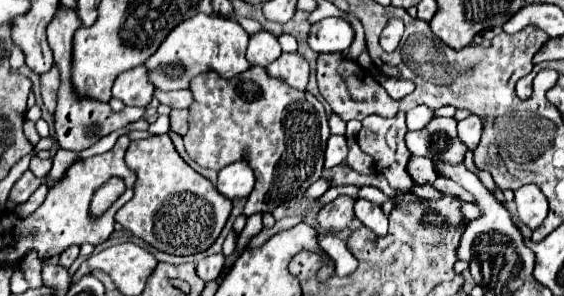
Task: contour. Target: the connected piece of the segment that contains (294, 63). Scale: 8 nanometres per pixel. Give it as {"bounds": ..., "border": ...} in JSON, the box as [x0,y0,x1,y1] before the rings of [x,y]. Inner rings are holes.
{"bounds":[268,53,308,91],"border":[[[282,53],[274,63],[268,65],[268,73],[270,77],[276,77],[300,91],[304,91],[308,85],[308,63],[298,53]]]}

